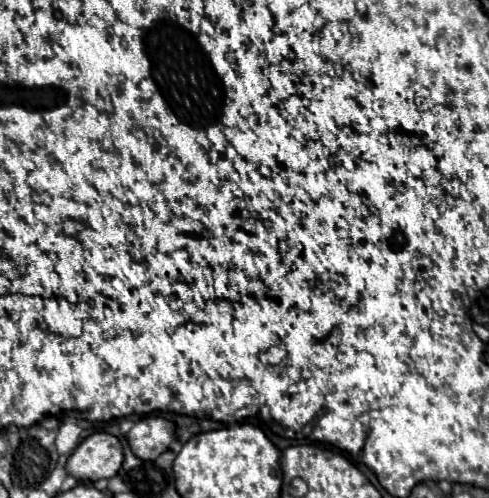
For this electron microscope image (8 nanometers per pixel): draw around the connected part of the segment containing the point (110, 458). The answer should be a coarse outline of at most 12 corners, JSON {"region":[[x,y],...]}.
{"region":[[109,432],[87,436],[67,460],[83,482],[111,478],[123,446]]}

